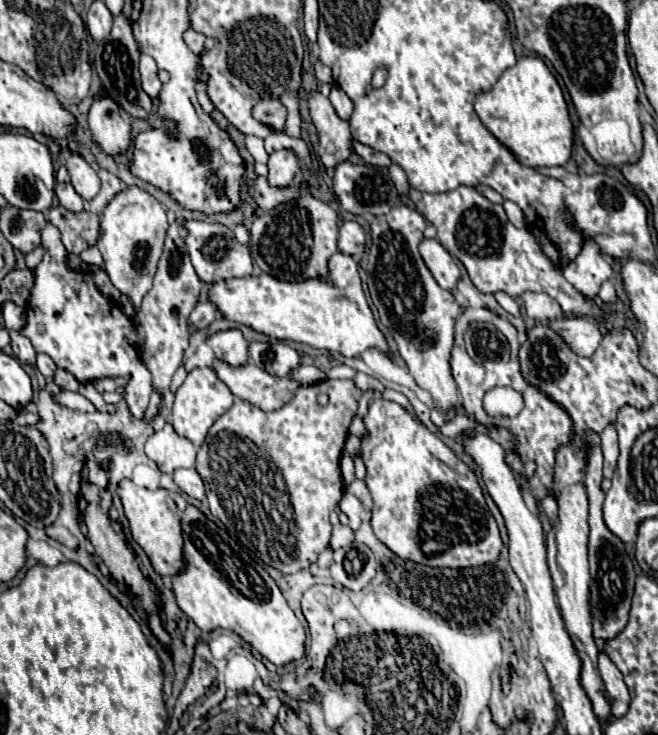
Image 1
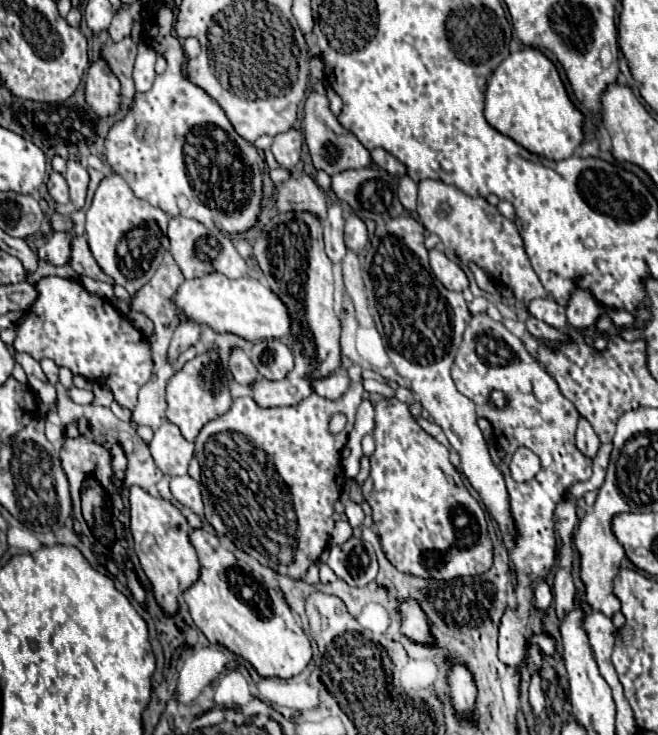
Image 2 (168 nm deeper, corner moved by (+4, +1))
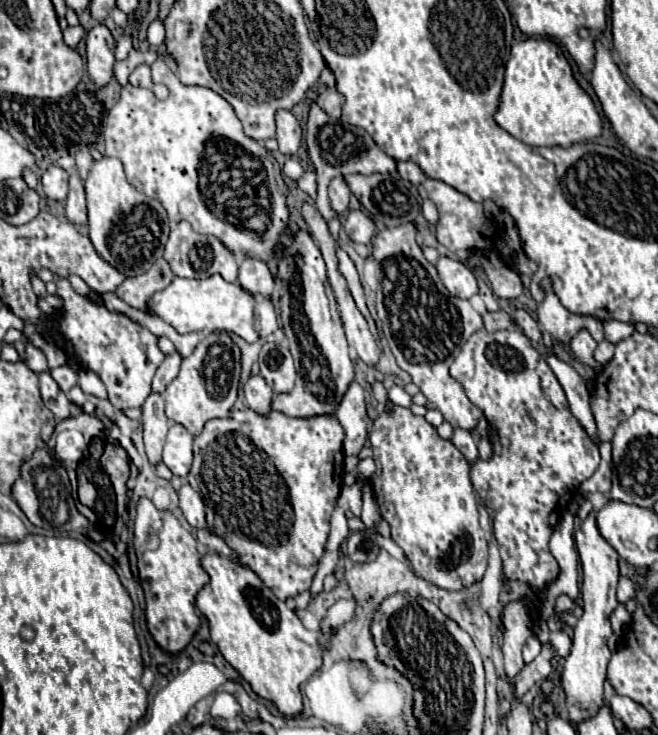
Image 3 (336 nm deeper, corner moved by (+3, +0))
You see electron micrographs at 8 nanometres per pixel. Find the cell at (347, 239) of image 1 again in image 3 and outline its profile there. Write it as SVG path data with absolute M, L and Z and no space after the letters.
M350 210L344 230L352 242L370 244L372 236L374 236L374 222L362 210Z

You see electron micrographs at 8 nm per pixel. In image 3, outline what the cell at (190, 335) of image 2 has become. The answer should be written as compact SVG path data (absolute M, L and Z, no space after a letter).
M174 352L170 356L166 356L166 360L160 364L160 368L156 370L156 376L152 380L152 392L162 394L166 390L166 386L176 378L178 368L180 368L180 354Z

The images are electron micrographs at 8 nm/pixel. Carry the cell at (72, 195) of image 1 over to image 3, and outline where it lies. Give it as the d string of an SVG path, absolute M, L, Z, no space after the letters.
M50 166L50 168L42 174L42 178L40 178L42 190L44 190L46 198L64 202L66 196L68 196L68 178L70 178L70 174L68 174L64 168L60 168L60 166Z

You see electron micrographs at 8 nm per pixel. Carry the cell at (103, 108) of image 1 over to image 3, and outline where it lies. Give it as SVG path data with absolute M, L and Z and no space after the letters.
M96 24L86 34L86 66L90 80L100 88L110 82L114 74L114 48L116 40L112 38L106 24Z

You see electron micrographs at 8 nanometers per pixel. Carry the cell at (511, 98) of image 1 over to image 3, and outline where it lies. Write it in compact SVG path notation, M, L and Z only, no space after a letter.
M526 38L512 46L496 122L528 146L570 146L598 138L604 128L594 100L576 82L568 58L548 38Z

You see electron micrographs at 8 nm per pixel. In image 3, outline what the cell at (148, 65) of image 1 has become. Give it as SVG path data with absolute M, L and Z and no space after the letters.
M146 64L138 66L138 68L130 74L130 84L132 84L132 86L150 88L150 86L152 86L152 80L150 80L150 66L146 66Z

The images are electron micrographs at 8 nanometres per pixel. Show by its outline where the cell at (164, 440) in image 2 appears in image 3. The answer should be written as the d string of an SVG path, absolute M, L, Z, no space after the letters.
M174 424L168 430L162 460L172 470L174 476L186 478L188 472L190 472L190 466L192 466L192 438L194 436L182 424Z

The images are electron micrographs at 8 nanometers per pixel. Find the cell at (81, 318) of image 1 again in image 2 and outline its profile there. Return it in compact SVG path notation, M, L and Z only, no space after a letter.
M41 277L35 283L37 299L27 309L23 323L17 327L15 351L29 353L33 359L53 359L59 367L67 367L73 375L87 377L109 387L115 401L125 409L135 409L137 389L151 377L149 343L141 331L109 301L91 295L77 279Z

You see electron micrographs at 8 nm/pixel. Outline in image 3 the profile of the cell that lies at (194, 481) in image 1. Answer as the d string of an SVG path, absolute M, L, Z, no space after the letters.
M184 484L178 490L180 496L180 510L184 514L184 518L188 520L188 524L192 528L206 528L206 518L204 518L204 502L202 498L192 490L190 484Z

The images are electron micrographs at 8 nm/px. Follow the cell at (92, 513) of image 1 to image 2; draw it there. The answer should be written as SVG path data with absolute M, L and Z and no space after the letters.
M81 435L77 439L65 439L63 449L61 449L61 461L63 461L63 469L65 469L69 484L73 516L80 523L82 533L90 541L93 541L93 536L81 513L81 483L89 475L93 475L103 488L111 488L114 474L111 460L109 451L103 449L103 445L87 443Z

